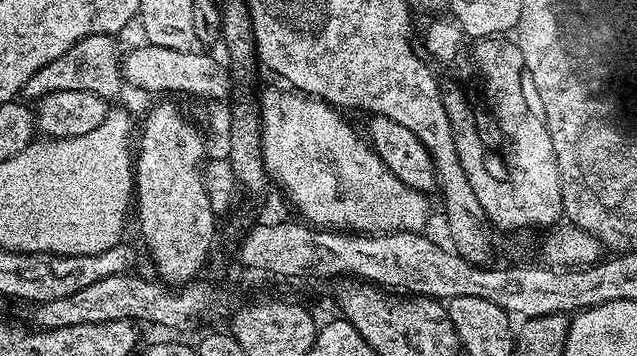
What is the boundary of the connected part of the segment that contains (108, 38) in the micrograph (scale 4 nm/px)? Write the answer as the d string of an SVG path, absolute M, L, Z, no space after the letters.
M109 33L88 35L80 39L80 43L68 47L60 59L52 59L52 63L40 67L40 71L36 71L36 75L24 83L21 96L41 99L56 91L92 91L92 95L113 99L124 89L120 51L118 53L118 45L114 41L117 40Z

